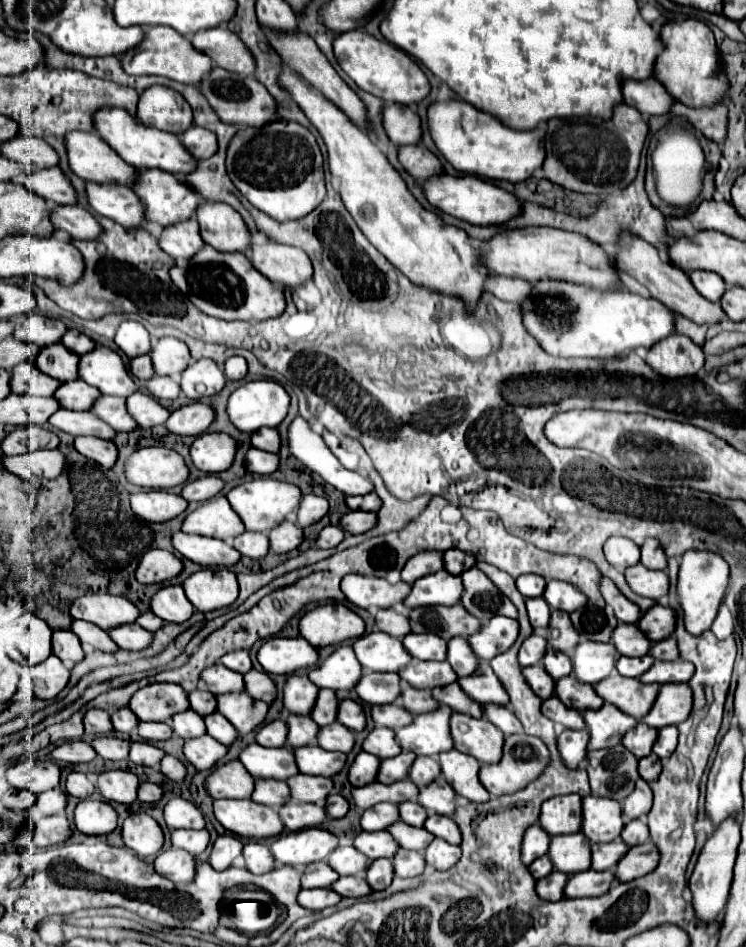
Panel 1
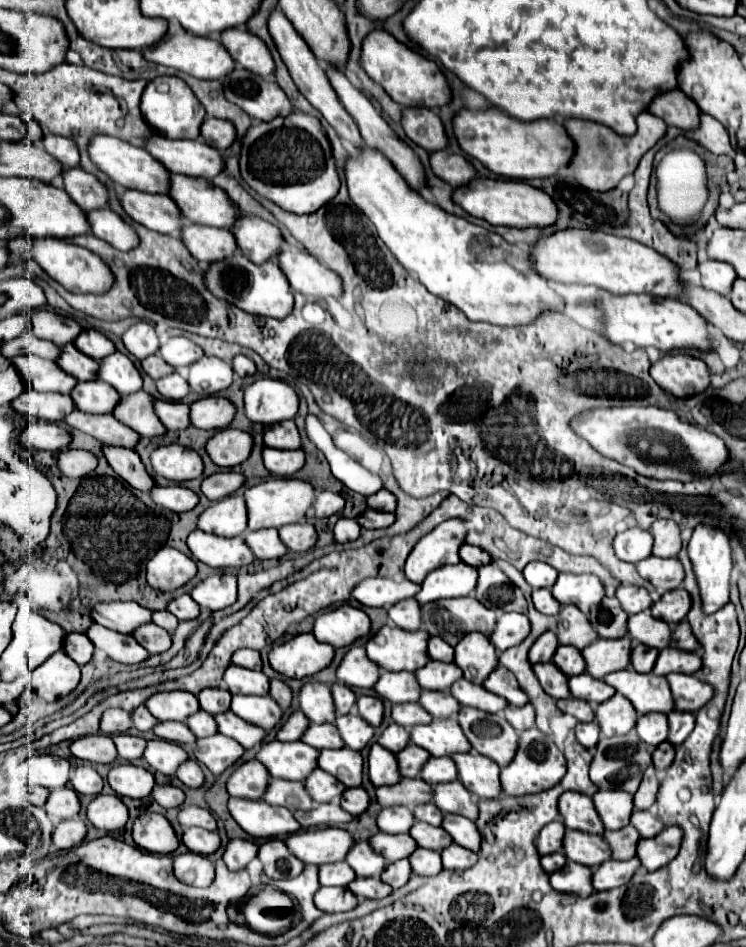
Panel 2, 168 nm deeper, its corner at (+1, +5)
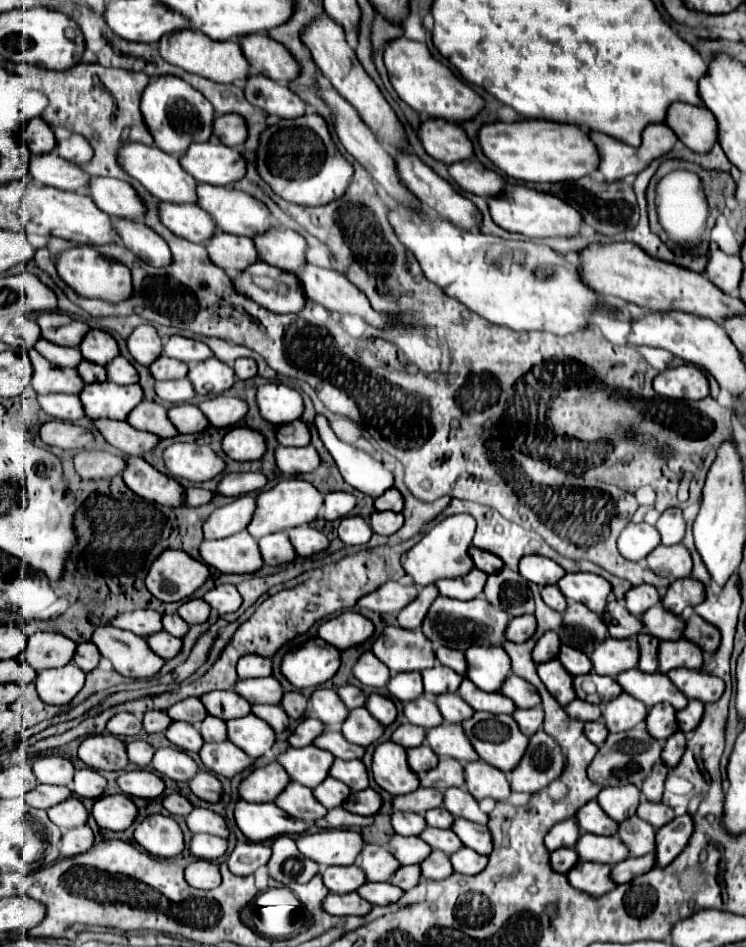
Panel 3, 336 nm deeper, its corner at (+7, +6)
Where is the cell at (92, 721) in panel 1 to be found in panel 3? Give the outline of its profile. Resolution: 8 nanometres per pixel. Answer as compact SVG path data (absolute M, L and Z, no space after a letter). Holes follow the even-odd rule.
M118 713L108 721L108 733L122 735L122 737L134 737L142 731L142 717L132 713Z

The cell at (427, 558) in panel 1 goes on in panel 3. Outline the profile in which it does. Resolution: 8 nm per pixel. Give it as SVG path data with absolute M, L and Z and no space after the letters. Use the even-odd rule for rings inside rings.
M452 515L440 521L428 535L424 535L402 559L404 571L414 577L416 585L424 587L444 577L464 577L474 567L474 561L468 557L468 549L472 547L472 537L476 531L476 521L470 515Z

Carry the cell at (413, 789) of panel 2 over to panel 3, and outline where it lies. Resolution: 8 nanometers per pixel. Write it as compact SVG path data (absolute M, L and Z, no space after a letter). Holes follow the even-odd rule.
M420 787L414 793L394 797L394 809L396 811L412 811L412 813L424 815L428 809L440 807L442 801L444 801L444 793L442 791Z

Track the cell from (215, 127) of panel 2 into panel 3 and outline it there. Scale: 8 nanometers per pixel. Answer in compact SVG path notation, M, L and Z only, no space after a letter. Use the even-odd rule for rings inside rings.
M238 113L220 115L214 121L214 137L228 147L240 147L248 137L248 125Z

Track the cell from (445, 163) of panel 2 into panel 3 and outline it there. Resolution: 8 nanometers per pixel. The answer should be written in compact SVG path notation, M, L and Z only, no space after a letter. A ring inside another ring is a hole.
M458 161L448 165L448 171L464 191L480 197L496 197L496 193L508 185L500 173L486 169L478 161Z

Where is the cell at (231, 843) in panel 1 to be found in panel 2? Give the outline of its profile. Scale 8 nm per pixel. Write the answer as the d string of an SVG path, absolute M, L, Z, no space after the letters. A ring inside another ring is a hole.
M234 838L234 840L228 842L228 846L222 854L222 860L226 862L226 866L230 870L240 870L256 856L256 852L258 852L258 846L254 842Z

